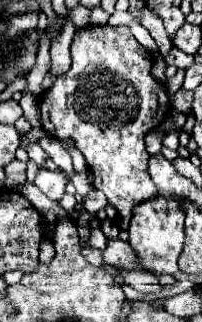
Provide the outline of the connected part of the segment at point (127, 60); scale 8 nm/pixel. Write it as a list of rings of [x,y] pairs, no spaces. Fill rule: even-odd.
[[[85,26],[85,28],[77,30],[75,40],[73,40],[73,44],[71,44],[71,58],[73,58],[71,70],[69,70],[65,76],[57,78],[55,84],[53,84],[53,88],[45,90],[43,96],[39,98],[41,126],[43,126],[43,130],[45,130],[49,136],[53,136],[53,138],[57,138],[57,140],[61,140],[61,142],[71,140],[71,142],[75,144],[75,148],[85,156],[87,166],[89,166],[89,170],[91,170],[91,174],[93,174],[93,178],[95,178],[95,180],[93,180],[95,188],[101,190],[101,192],[107,196],[107,204],[117,210],[119,228],[121,228],[121,230],[127,230],[127,228],[129,228],[129,220],[131,220],[131,210],[133,210],[139,202],[145,202],[145,200],[151,200],[151,198],[157,196],[157,188],[155,188],[155,184],[151,182],[149,172],[147,172],[149,154],[147,154],[147,150],[145,150],[145,134],[151,132],[153,128],[157,128],[157,126],[163,122],[163,118],[171,112],[171,100],[169,100],[169,94],[167,94],[167,98],[161,98],[161,110],[159,110],[159,88],[163,88],[163,84],[157,82],[157,80],[151,76],[153,54],[147,52],[147,50],[133,38],[133,34],[131,34],[131,30],[129,30],[127,26],[117,26],[117,28],[111,28],[111,26]]]

